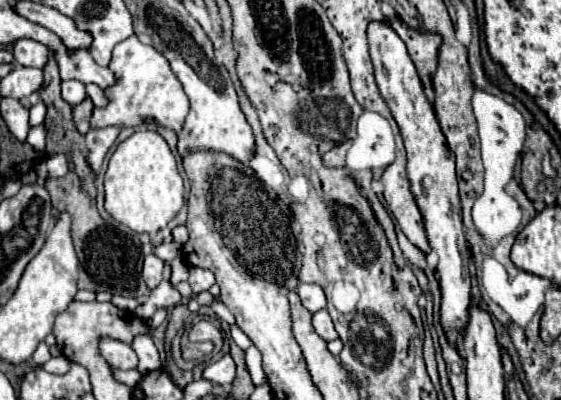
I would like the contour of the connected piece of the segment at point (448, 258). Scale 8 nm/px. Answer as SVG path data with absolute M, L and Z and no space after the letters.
M369 22L367 28L369 52L375 68L375 82L381 96L391 108L391 114L401 130L405 150L407 150L407 176L411 182L411 192L417 198L417 206L425 220L425 230L431 248L439 256L439 284L441 284L441 324L451 344L457 344L463 336L463 326L467 322L467 306L471 302L471 282L469 282L469 250L465 244L465 234L461 230L461 204L455 178L455 154L447 148L445 134L439 120L429 104L421 78L409 58L405 42L399 34L385 22Z

